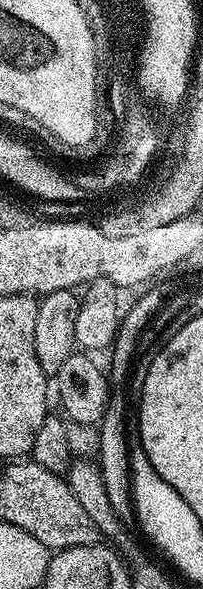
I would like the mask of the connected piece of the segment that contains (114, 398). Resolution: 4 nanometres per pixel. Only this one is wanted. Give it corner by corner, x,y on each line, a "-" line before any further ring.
159,280
155,285
149,286
148,291
144,292
138,299
139,303
134,304
129,310
121,316
120,327
116,332
116,337
110,347
110,367
108,366
108,401
106,411
103,413
103,419
98,426
100,432
100,457
98,456
98,464
103,473
103,482
106,483
106,493
113,504
114,511
121,516
127,516
130,508
133,506
131,498
131,476
128,467
128,443
124,435
125,431
125,411
128,408
126,402
126,383
129,373
132,373
132,364
140,335
147,327
150,319
157,311
157,305
160,304
165,297
170,296
174,287
172,284

